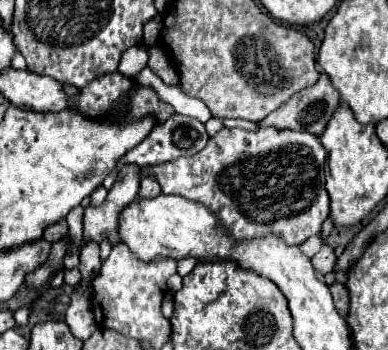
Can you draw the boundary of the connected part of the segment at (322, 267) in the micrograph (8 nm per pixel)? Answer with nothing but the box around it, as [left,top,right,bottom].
[311,242,337,274]

